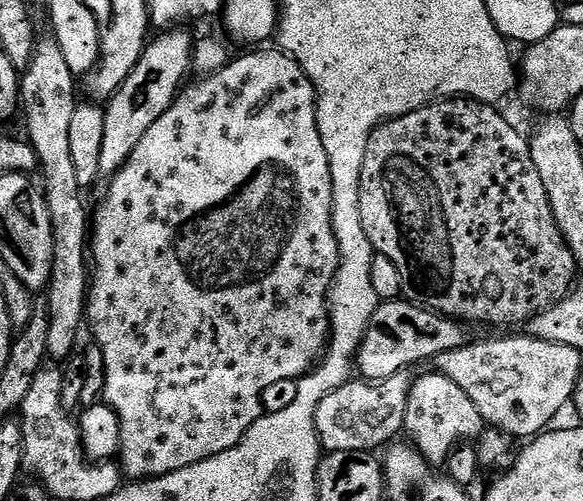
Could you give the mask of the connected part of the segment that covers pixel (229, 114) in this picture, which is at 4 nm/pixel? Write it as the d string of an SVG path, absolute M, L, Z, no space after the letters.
M261 47L261 48L258 48L258 49L257 49L257 50L256 50L256 51L245 51L245 52L242 52L242 53L245 53L245 54L243 54L243 55L242 55L242 57L237 57L237 56L234 56L234 57L233 57L233 58L232 58L232 60L230 60L230 62L229 62L229 64L228 64L228 65L225 65L225 66L224 66L224 67L223 67L223 68L222 68L222 69L220 69L220 71L218 71L218 73L210 73L210 74L208 74L208 75L205 75L205 76L202 76L202 77L201 77L201 78L200 78L200 79L197 79L197 80L201 80L201 81L197 81L197 82L195 82L195 83L194 83L194 85L193 85L193 86L191 86L191 85L192 85L192 84L190 84L190 85L189 85L189 86L188 86L188 87L185 87L185 88L182 88L182 90L181 90L181 92L180 92L180 93L178 93L178 95L177 95L177 98L175 98L175 99L174 99L174 101L173 101L173 105L172 105L172 106L171 106L171 108L170 108L170 109L169 109L169 110L167 110L167 112L166 112L166 113L164 113L164 114L163 114L163 115L159 115L159 120L158 120L158 121L156 121L156 122L155 122L155 124L154 124L154 125L152 125L152 126L151 126L151 128L149 128L149 129L148 129L148 131L147 131L147 135L143 135L143 140L141 140L141 141L140 141L140 143L139 143L139 147L135 147L135 151L131 151L131 159L127 159L127 163L123 163L123 167L122 167L122 168L121 168L121 170L119 170L119 172L117 172L117 173L115 173L115 174L113 174L113 176L112 176L112 178L111 178L111 180L110 180L110 181L109 181L109 182L108 182L108 185L109 185L109 184L110 184L110 185L109 185L109 190L107 190L107 191L106 191L106 193L105 193L105 198L103 198L103 199L102 199L102 201L101 201L101 206L99 206L99 207L98 207L98 209L97 209L97 213L96 213L96 209L95 209L95 212L94 212L94 213L93 213L93 214L92 214L92 217L91 217L91 284L90 284L90 287L89 287L89 299L88 299L88 302L87 302L87 329L90 329L90 331L91 331L91 332L93 332L93 337L92 337L92 340L93 340L93 341L94 341L94 342L95 342L95 343L96 343L96 345L98 345L98 346L99 346L99 348L100 348L100 349L101 349L101 350L102 350L102 351L103 351L103 359L104 359L104 360L105 360L105 391L104 391L104 394L103 394L103 401L104 401L104 404L107 404L107 405L109 405L109 406L110 406L110 407L112 407L112 409L113 409L113 410L114 410L114 411L115 411L115 415L119 415L119 427L120 427L120 428L121 428L121 451L120 451L120 454L119 454L119 465L120 465L120 468L121 468L121 469L122 469L122 470L123 470L123 473L124 473L124 476L125 476L125 477L126 477L126 478L129 478L129 479L132 479L132 480L133 480L133 481L134 481L134 482L138 482L138 481L148 481L148 480L149 480L149 478L150 478L150 477L162 477L162 476L163 476L163 475L167 475L167 474L168 474L168 473L170 473L170 472L171 472L171 471L179 471L179 470L180 470L180 469L182 469L182 468L183 468L183 467L191 467L191 463L203 463L203 459L211 459L211 458L212 458L212 457L214 457L214 456L215 456L215 455L219 455L219 454L220 454L220 453L222 453L222 452L223 452L223 451L227 451L227 450L228 450L228 449L230 449L230 448L231 448L231 447L235 447L235 443L239 443L239 439L243 439L243 435L247 435L247 431L248 431L248 430L249 430L249 429L250 429L250 427L252 427L252 426L253 426L253 425L254 425L254 423L256 423L256 422L257 422L257 420L258 420L258 419L259 419L259 418L261 418L261 417L262 417L262 416L263 416L263 408L262 408L262 409L261 409L261 400L263 400L263 399L264 399L264 397L265 397L265 392L267 392L267 391L268 391L268 389L273 389L273 388L275 388L275 387L276 387L276 385L281 385L281 384L283 384L283 383L284 383L284 381L290 381L290 383L293 383L293 382L296 382L296 381L297 381L297 380L298 380L298 379L300 379L300 378L302 378L302 377L304 377L304 376L306 376L306 374L308 374L308 373L309 373L309 372L310 372L310 370L312 370L312 369L313 369L313 368L314 368L314 366L316 366L316 365L317 365L317 364L318 364L318 362L320 362L320 360L321 360L321 358L322 358L322 357L324 357L324 356L325 356L325 350L326 350L326 348L327 348L327 346L328 346L328 343L329 343L329 334L330 334L330 332L331 332L331 330L330 330L330 327L329 327L329 291L330 291L330 289L332 289L332 288L333 288L333 280L334 280L334 279L335 279L335 275L336 275L336 274L337 274L337 269L338 269L338 268L339 268L339 267L340 267L340 265L341 265L341 252L340 252L340 251L339 251L339 243L338 243L338 242L337 242L337 240L336 240L336 239L335 239L335 231L334 231L334 230L333 230L333 188L332 188L332 187L331 187L331 165L330 165L330 164L329 164L329 163L327 163L327 151L323 151L323 139L322 139L322 138L321 138L321 136L320 136L320 135L319 135L319 127L318 127L318 126L317 126L317 91L316 91L316 89L314 89L314 87L313 87L313 80L311 80L311 78L309 78L309 76L307 76L307 74L306 74L306 73L305 73L305 72L304 72L304 71L303 71L303 67L299 67L299 63L298 63L298 62L297 62L297 61L296 61L296 59L295 59L295 58L293 58L293 57L288 57L288 56L287 56L287 54L286 54L286 53L283 53L283 52L281 52L281 50L280 50L280 48L277 48L277 47L272 47L272 48L273 48L273 49L265 49L265 48L269 48L269 47Z

